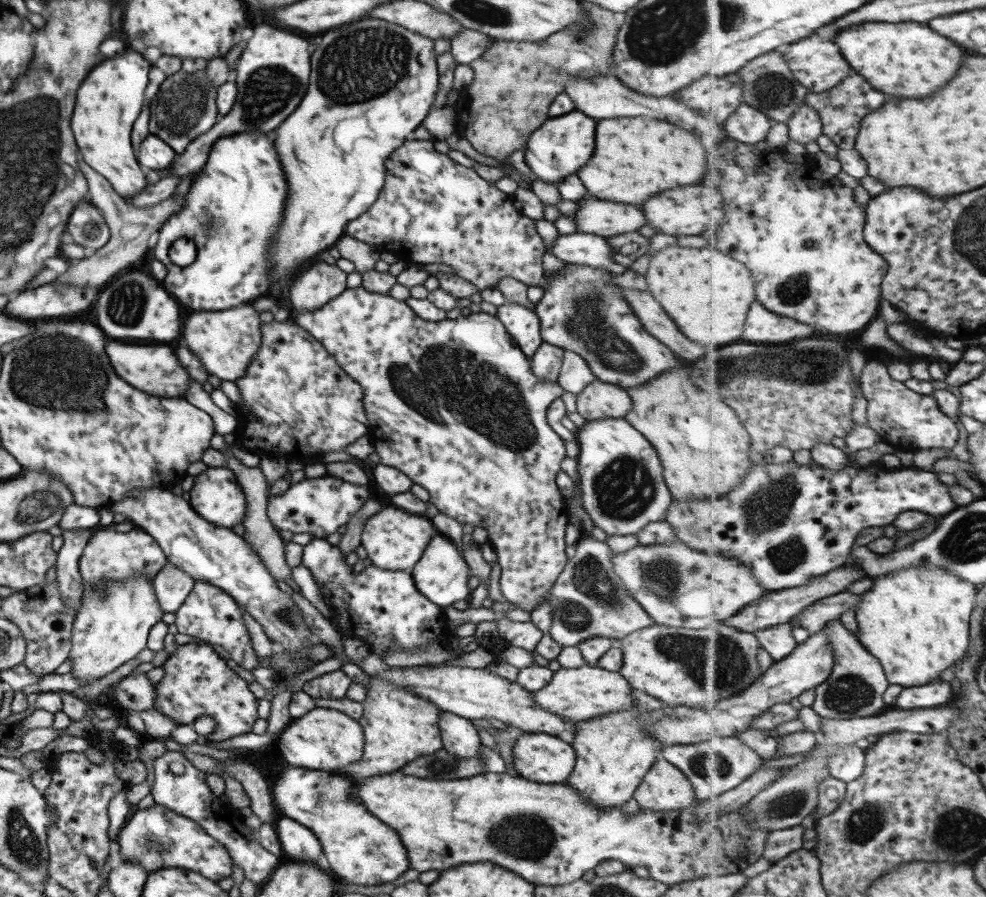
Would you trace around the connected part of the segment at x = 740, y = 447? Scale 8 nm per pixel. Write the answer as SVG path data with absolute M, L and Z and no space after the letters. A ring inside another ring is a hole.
M682 370L658 376L644 386L628 388L628 394L632 396L634 404L632 410L625 415L626 420L656 448L664 466L664 482L676 500L720 498L724 494L730 494L746 480L754 466L752 436L736 410L726 406L720 396L704 396L704 392L700 392L682 374ZM698 414L702 420L698 420ZM676 418L682 420L678 424L694 426L664 426L676 424Z

